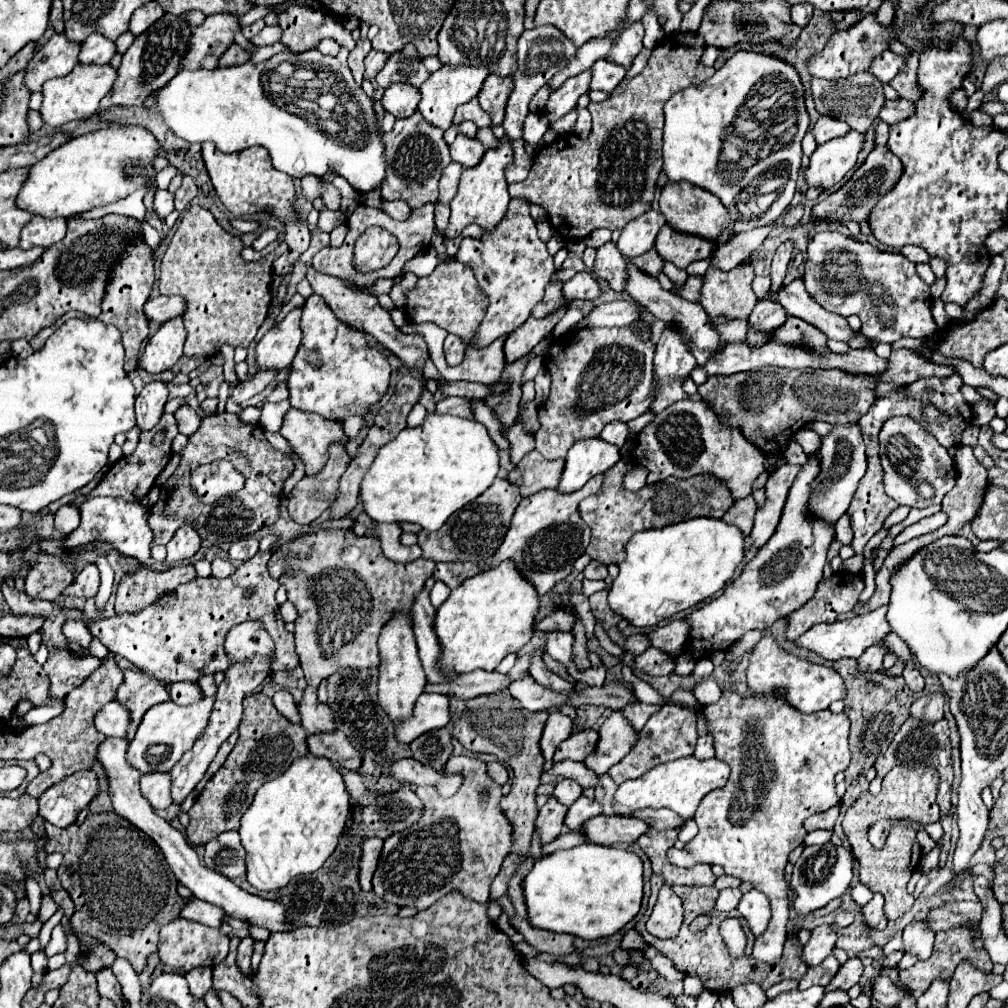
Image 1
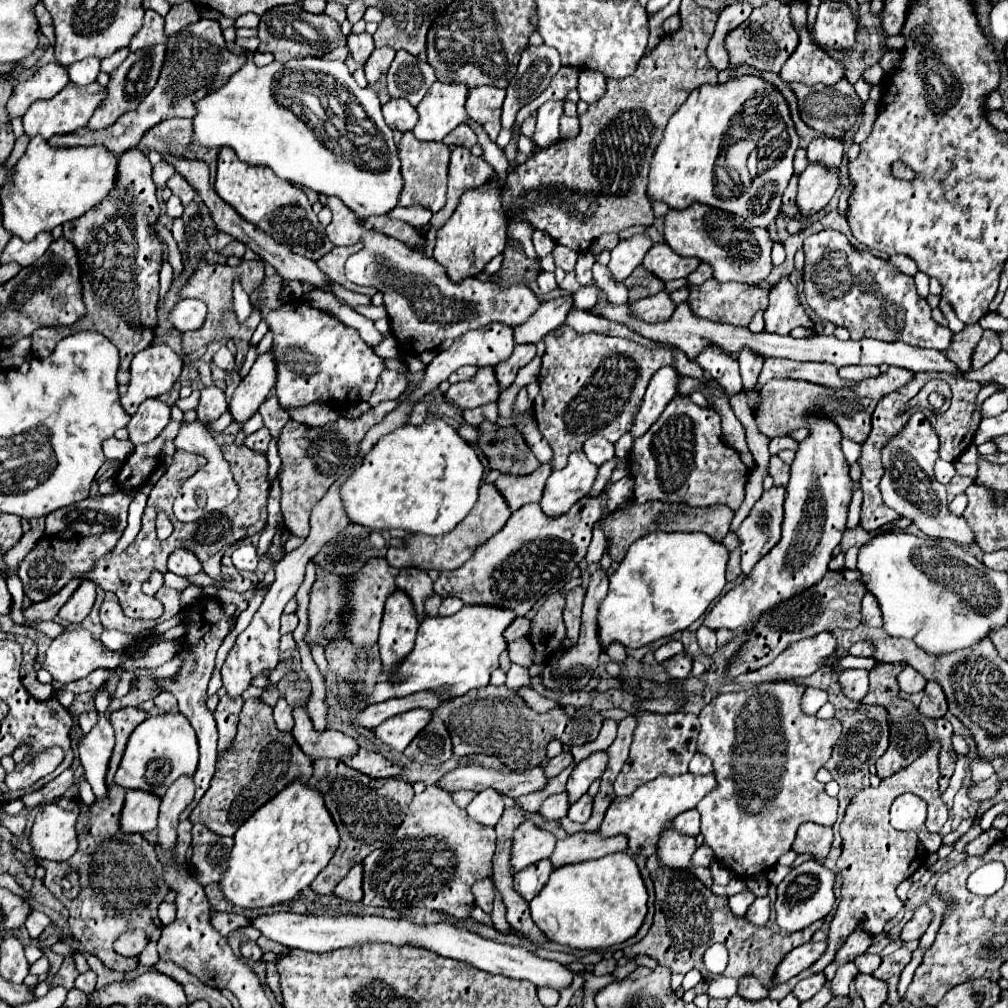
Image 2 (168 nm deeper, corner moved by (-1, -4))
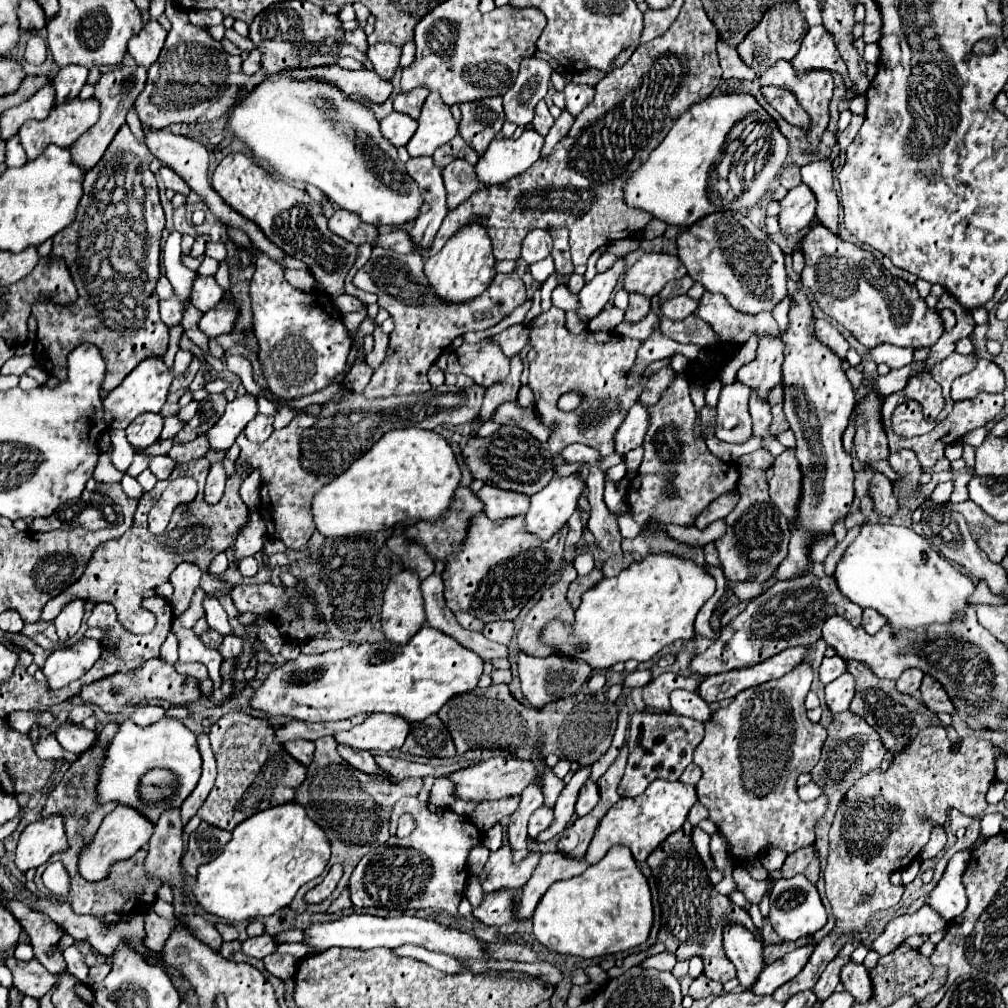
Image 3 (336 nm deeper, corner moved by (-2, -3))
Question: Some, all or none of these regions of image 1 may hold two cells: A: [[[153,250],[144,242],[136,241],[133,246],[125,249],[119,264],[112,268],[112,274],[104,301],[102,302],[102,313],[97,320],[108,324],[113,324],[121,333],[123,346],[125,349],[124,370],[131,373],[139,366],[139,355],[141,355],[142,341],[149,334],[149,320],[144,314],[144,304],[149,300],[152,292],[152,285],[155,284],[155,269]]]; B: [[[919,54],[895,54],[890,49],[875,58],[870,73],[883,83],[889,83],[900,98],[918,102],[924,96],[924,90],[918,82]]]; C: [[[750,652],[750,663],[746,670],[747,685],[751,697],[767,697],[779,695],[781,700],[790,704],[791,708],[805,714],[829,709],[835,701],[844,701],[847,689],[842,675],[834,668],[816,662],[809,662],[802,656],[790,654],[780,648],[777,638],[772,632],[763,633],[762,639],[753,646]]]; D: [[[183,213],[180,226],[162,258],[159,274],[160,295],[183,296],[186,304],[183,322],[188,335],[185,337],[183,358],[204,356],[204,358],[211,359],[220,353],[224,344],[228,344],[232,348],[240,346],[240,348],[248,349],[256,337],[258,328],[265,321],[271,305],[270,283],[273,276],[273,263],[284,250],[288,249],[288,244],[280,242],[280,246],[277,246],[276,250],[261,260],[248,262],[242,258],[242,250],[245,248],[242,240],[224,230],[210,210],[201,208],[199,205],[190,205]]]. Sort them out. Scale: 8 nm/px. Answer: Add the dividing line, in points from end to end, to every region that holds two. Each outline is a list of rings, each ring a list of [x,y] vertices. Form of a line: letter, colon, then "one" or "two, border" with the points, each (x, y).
A: one
B: two, border (910, 53), (904, 67), (888, 82)
C: one
D: one

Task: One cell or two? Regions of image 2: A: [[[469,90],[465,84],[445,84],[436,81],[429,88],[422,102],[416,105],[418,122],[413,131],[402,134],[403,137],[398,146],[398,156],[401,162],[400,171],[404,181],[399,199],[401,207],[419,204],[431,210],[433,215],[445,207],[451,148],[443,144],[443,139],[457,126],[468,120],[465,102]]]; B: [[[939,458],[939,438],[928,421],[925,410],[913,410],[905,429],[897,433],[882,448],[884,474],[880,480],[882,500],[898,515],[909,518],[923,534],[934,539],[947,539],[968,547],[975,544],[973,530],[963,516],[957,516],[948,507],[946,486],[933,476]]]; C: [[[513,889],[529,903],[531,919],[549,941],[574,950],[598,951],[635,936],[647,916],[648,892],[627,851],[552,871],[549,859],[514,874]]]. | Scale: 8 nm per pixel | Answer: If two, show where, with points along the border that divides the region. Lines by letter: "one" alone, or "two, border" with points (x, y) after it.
A: two, border (413, 131), (412, 133), (421, 141), (442, 141)
B: one
C: two, border (552, 871), (536, 896), (528, 902)

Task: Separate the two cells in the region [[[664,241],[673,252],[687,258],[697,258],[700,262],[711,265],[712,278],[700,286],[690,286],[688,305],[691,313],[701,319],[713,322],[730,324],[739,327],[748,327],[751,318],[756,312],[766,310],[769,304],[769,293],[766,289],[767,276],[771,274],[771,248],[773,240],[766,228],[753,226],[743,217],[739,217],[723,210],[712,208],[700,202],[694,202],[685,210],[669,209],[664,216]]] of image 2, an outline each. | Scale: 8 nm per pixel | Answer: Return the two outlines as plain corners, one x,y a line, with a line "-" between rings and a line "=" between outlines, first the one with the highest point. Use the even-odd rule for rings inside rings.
694,202
685,210
669,209
664,216
664,241
673,252
711,265
712,278
720,283
739,282
748,287
766,284
771,274
773,240
766,228
753,226
743,217
=
710,278
700,286
690,286
690,291
688,305
694,316
739,327
748,327
755,313
766,310
769,304
770,291
765,285
748,287
739,282
720,283
717,279

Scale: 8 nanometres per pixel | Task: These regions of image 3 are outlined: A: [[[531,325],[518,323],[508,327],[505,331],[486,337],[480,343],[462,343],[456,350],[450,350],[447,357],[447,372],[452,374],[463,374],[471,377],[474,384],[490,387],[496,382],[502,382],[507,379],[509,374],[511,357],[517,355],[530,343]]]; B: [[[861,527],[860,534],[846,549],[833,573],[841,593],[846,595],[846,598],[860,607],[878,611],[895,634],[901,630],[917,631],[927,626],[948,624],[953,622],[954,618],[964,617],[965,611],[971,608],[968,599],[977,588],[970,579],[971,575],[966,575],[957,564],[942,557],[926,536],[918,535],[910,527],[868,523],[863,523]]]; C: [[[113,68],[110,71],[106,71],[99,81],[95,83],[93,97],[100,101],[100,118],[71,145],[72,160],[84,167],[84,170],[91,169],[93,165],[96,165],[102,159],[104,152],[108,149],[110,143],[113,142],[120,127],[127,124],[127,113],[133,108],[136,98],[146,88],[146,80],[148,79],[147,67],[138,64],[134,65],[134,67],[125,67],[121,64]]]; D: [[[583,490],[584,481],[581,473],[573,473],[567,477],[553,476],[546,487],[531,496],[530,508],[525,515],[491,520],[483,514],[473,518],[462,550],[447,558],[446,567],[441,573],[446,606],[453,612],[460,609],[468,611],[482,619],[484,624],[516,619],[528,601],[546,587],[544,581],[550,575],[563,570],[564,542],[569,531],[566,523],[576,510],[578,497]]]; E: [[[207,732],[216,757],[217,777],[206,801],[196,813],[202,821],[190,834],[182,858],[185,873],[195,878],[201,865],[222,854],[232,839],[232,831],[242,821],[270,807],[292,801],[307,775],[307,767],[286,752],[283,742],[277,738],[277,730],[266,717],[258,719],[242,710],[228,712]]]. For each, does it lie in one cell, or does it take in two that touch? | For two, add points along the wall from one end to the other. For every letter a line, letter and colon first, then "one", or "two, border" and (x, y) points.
A: two, border (492, 337), (501, 350), (510, 358)
B: one
C: one
D: two, border (525, 515), (525, 527), (539, 538), (549, 538), (565, 525)
E: two, border (202, 821), (204, 820), (209, 824), (231, 832)

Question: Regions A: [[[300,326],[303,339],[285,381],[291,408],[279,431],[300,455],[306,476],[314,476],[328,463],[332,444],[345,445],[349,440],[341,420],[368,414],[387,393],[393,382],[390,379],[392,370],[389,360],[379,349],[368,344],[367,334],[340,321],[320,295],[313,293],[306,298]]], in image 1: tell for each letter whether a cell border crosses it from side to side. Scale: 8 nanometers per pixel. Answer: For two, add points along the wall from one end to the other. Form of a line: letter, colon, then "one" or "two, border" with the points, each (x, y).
A: two, border (291, 407), (293, 406), (302, 411), (310, 411), (329, 419), (338, 419), (340, 421)

